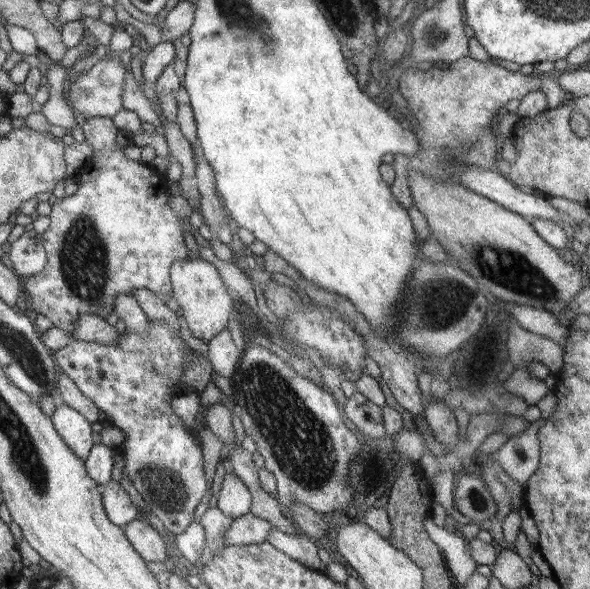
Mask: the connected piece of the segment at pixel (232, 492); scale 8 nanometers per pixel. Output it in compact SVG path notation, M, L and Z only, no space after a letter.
M225 472L216 501L215 507L233 521L250 512L250 492L233 472Z

